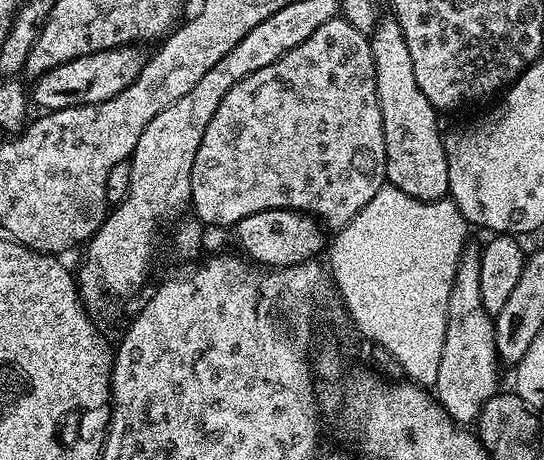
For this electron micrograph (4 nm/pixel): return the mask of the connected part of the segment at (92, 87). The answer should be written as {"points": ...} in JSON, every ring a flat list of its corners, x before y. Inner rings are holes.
{"points":[[136,45,115,47,98,53,90,53,86,57,74,57,74,61,66,61,54,69,50,69,45,75,39,76,36,83,30,87,30,99,45,112,57,111,58,109,70,109,78,105,94,105,102,101,110,101,122,89,140,76,146,55]]}

